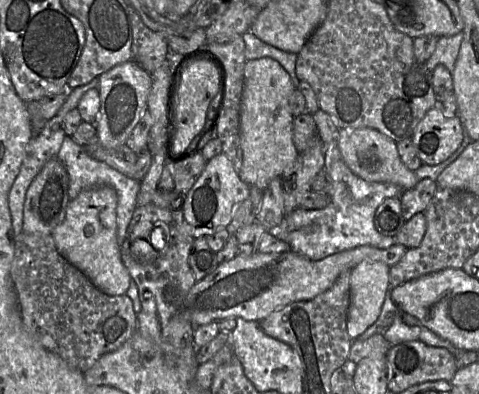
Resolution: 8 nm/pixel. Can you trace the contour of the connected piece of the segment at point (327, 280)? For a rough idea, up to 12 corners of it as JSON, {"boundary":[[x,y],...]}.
{"boundary":[[363,245],[316,261],[293,251],[238,254],[197,281],[193,326],[260,322],[315,298],[364,260],[407,250]]}

